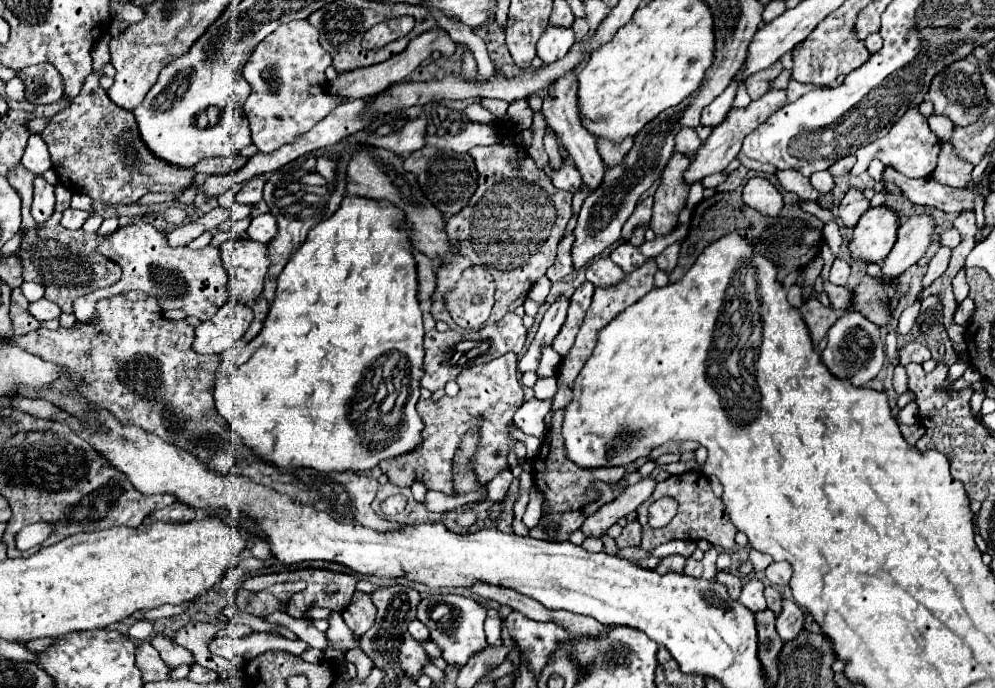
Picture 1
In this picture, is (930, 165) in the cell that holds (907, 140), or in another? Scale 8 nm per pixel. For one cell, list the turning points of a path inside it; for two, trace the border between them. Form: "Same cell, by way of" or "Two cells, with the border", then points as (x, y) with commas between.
Same cell, by way of (921, 153)

